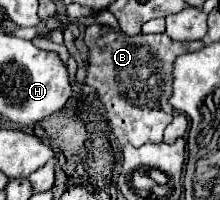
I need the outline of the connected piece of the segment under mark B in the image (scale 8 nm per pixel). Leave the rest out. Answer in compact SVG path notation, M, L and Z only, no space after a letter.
M92 24L84 32L90 56L84 84L98 92L98 98L108 114L108 124L122 144L128 142L132 146L142 146L148 142L162 142L164 128L174 116L174 110L168 104L172 92L172 62L180 54L200 50L204 42L174 42L166 34L126 36L114 30L102 34L102 28L106 26Z

